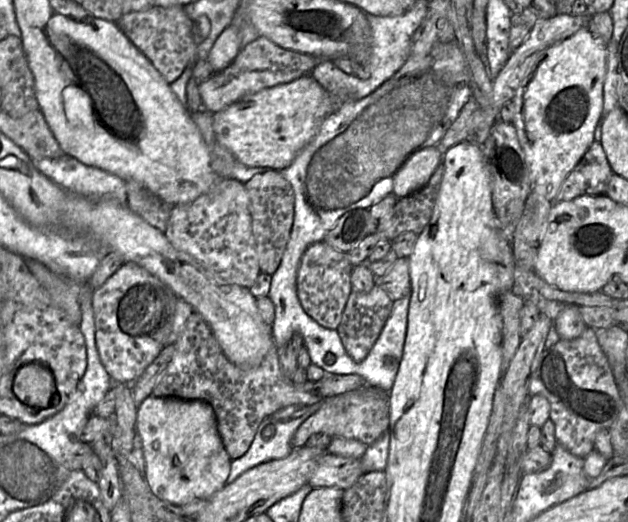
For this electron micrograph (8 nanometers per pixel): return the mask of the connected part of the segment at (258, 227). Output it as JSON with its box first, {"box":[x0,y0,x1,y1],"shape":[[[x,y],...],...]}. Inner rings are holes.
{"box":[245,170,295,275],"shape":[[[275,170],[254,175],[245,183],[245,187],[250,200],[252,231],[259,267],[262,273],[273,275],[281,263],[291,235],[295,207],[293,188],[285,177]]]}

